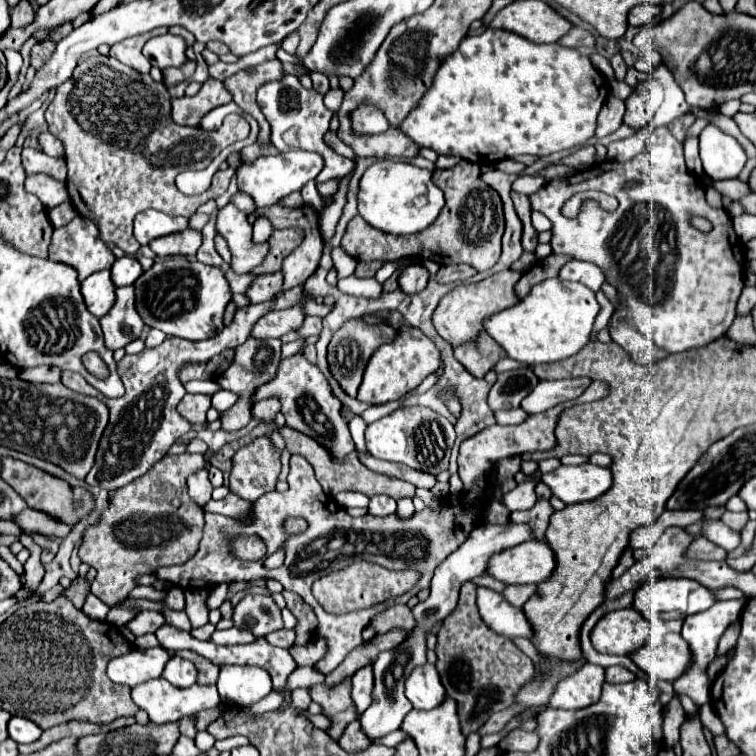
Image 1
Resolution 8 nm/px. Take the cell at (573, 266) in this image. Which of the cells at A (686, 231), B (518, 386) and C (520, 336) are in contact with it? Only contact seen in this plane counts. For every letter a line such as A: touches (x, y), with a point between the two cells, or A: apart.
A: touches (593, 263)
B: apart
C: touches (578, 282)

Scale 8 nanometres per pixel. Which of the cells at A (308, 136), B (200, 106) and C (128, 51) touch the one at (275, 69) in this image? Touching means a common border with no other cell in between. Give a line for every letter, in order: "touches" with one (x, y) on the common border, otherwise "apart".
A: touches (261, 110)
B: touches (228, 89)
C: apart

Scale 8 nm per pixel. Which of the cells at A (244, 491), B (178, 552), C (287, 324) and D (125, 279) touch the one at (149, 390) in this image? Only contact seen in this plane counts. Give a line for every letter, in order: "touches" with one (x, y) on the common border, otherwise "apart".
A: apart
B: touches (144, 473)
C: touches (275, 310)
D: apart

